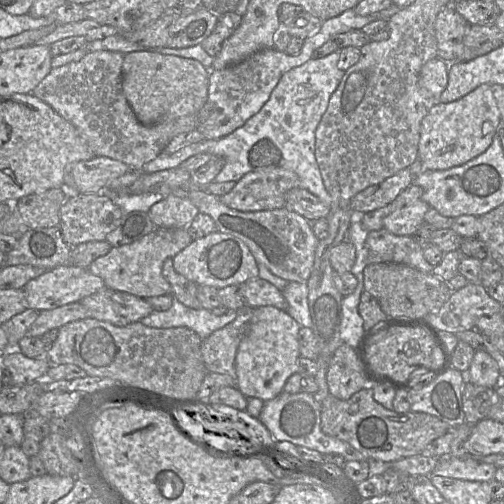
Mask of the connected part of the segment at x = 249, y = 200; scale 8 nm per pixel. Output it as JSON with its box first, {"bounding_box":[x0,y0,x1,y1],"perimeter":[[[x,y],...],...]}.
{"bounding_box":[220,167,299,212],"perimeter":[[[264,167],[245,174],[235,183],[233,189],[220,199],[229,208],[242,212],[280,209],[285,207],[286,194],[294,188],[299,188],[299,178],[295,172],[281,167]]]}

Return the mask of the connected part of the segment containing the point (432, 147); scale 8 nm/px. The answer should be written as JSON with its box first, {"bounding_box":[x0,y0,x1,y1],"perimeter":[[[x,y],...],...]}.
{"bounding_box":[418,84,501,170],"perimeter":[[[482,84],[456,101],[435,104],[421,121],[418,159],[423,170],[446,170],[467,163],[488,149],[501,127],[490,84]]]}

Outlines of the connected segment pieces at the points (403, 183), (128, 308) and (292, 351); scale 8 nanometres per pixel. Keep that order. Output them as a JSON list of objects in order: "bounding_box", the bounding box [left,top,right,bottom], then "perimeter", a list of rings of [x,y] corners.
[{"bounding_box":[350,168,413,217],"perimeter":[[[408,168],[400,170],[383,182],[357,193],[351,199],[350,207],[356,217],[382,208],[394,201],[413,182],[413,179]]]},{"bounding_box":[79,286,154,326],"perimeter":[[[106,286],[79,302],[89,312],[89,318],[106,321],[116,326],[138,322],[154,311],[146,299]]]},{"bounding_box":[235,306,299,402],"perimeter":[[[273,306],[254,309],[235,358],[236,387],[246,398],[259,398],[265,402],[283,392],[286,381],[297,373],[299,329],[299,324],[286,311]]]}]

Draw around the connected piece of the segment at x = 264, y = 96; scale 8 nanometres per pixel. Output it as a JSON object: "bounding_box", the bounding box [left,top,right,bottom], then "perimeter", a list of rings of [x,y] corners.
{"bounding_box":[196,4,399,140],"perimeter":[[[392,4],[375,14],[360,16],[354,12],[354,9],[350,9],[337,17],[323,21],[319,30],[304,40],[303,47],[297,55],[291,56],[285,51],[281,52],[274,48],[262,49],[235,65],[211,70],[208,99],[202,112],[205,122],[196,129],[203,135],[204,140],[216,140],[228,136],[261,110],[284,73],[310,60],[313,52],[331,40],[333,36],[350,30],[361,30],[365,25],[376,20],[388,22],[399,10],[398,6]]]}

